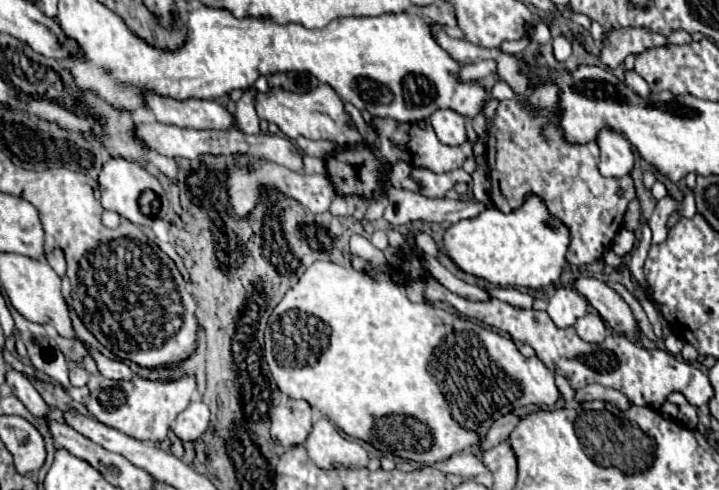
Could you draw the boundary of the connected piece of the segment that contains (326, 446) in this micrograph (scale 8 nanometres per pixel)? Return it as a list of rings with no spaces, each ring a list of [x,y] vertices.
[[[321,418],[313,424],[305,448],[309,452],[309,458],[319,468],[365,468],[369,462],[367,450],[359,442],[341,436],[339,428],[329,418]]]

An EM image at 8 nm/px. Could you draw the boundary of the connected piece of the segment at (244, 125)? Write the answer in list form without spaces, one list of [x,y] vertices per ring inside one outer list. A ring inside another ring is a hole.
[[[249,90],[241,96],[241,100],[237,102],[237,110],[235,110],[235,128],[239,128],[245,134],[259,134],[259,118],[253,106],[253,96],[255,90]]]

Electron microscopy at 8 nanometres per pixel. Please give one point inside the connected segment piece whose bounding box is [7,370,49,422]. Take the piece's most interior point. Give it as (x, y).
(19, 383)

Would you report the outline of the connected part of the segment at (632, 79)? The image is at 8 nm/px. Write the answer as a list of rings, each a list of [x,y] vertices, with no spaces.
[[[625,72],[625,74],[627,74],[627,86],[629,86],[631,90],[635,90],[639,96],[649,96],[649,94],[651,94],[647,82],[645,82],[641,76],[637,76],[635,72]]]

